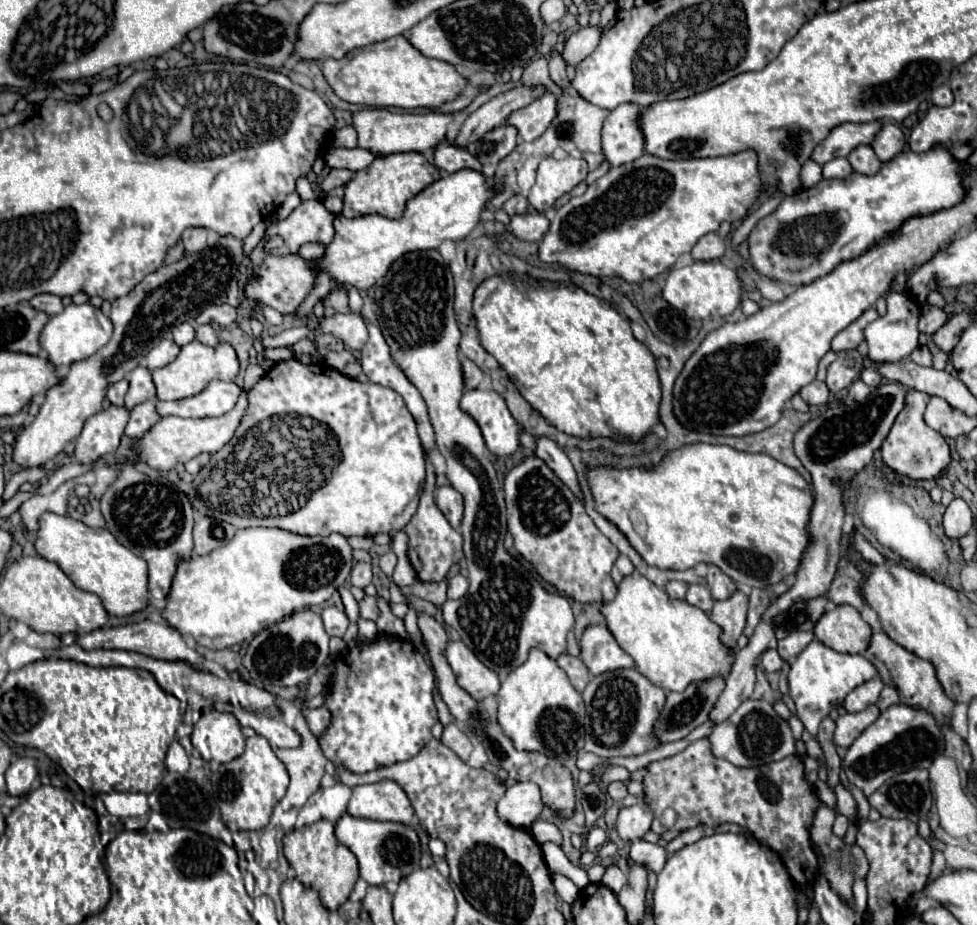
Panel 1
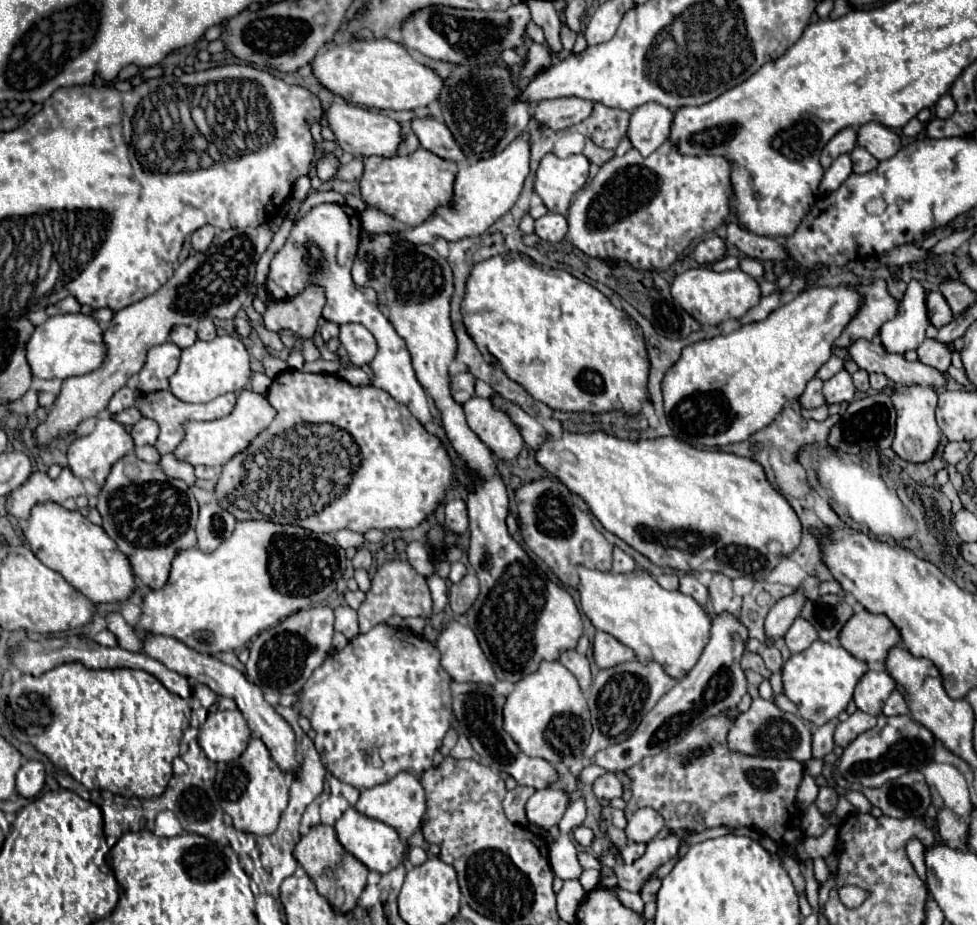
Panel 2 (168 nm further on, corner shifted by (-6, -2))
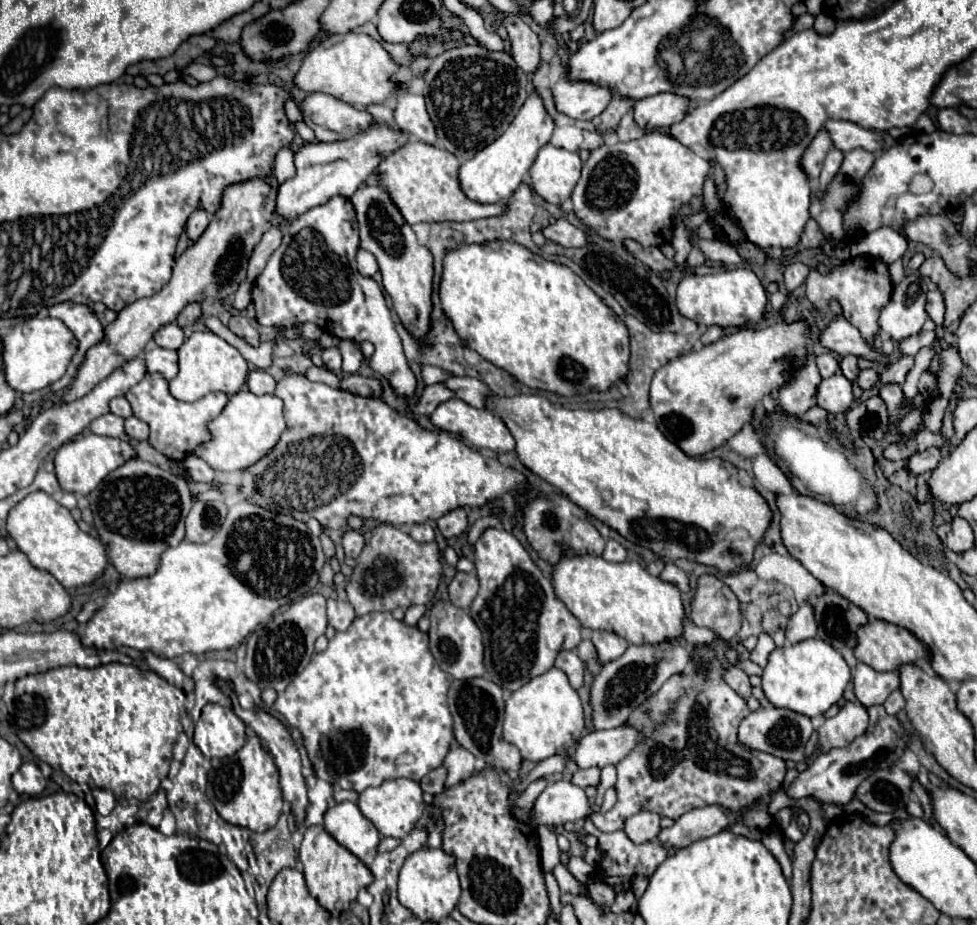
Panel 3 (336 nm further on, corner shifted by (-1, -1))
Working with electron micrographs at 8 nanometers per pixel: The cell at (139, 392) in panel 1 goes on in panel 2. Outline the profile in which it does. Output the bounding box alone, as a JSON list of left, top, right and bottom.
[114,409,142,425]

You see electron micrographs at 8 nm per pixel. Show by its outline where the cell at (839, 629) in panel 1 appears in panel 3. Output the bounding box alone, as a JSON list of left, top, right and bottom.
[853,620,929,672]

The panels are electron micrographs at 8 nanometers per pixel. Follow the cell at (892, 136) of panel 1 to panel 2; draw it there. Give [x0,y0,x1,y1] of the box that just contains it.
[858,123,902,161]

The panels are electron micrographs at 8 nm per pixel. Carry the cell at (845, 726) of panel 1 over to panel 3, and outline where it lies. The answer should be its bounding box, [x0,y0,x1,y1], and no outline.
[817,702,867,752]

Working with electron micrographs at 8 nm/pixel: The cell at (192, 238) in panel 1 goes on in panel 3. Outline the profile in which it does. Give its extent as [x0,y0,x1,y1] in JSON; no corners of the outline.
[185,210,209,242]

